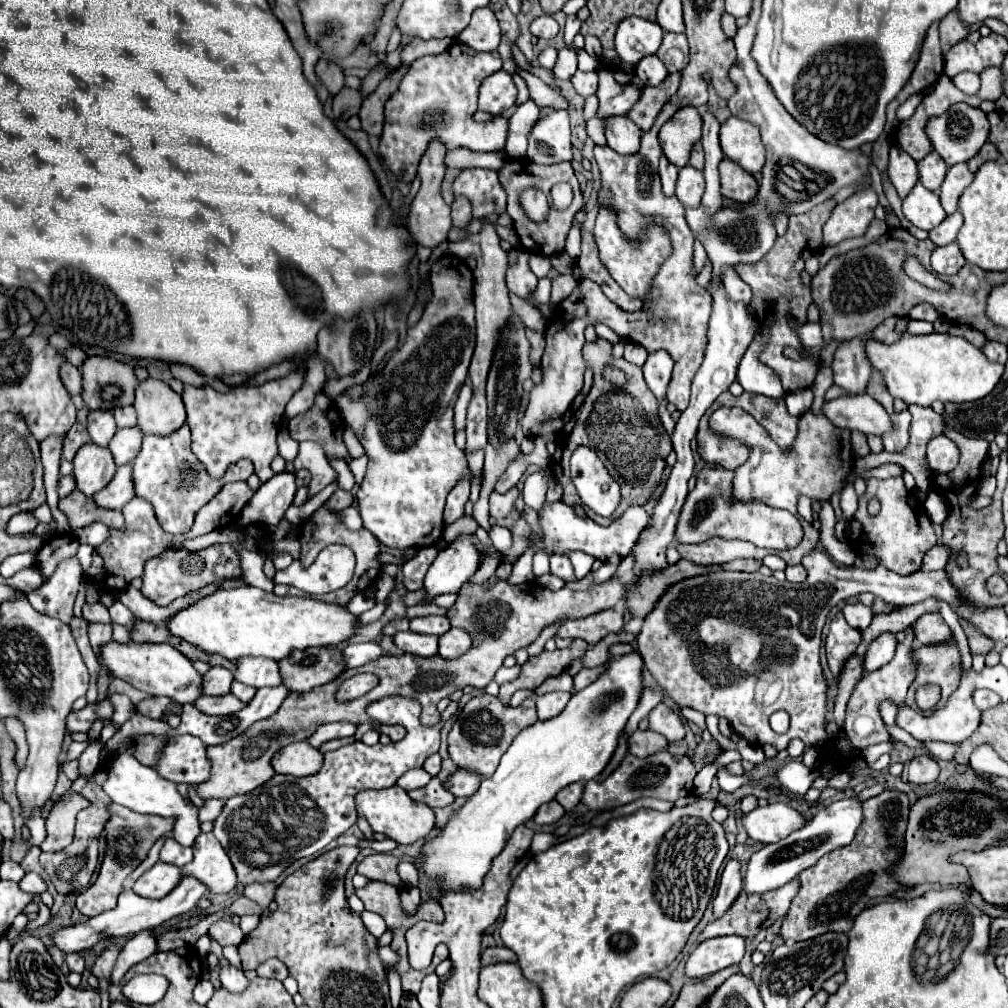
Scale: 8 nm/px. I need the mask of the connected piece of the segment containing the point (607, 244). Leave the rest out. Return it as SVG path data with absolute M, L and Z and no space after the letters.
M600 208L598 218L596 218L596 226L594 226L594 236L600 248L600 258L602 264L608 268L610 276L620 284L620 288L632 296L632 298L644 298L650 290L652 278L658 272L658 266L670 256L672 246L670 246L670 238L666 234L666 230L658 224L650 224L648 230L642 234L642 240L638 244L628 242L622 232L616 226L616 214L608 208Z

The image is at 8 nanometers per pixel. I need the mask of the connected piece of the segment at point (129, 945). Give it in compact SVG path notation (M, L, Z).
M140 932L136 934L134 938L130 938L126 942L126 946L122 948L116 964L114 964L114 970L112 970L112 975L110 977L110 982L112 984L119 984L122 980L122 976L138 962L142 962L146 956L150 956L154 952L154 936L150 932Z

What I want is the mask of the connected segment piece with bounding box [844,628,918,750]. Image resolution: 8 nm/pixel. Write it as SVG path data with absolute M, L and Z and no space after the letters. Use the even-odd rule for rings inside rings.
M908 628L908 630L904 630L904 632L906 632L906 638L904 638L902 642L898 642L894 658L892 658L886 666L882 666L882 668L870 672L870 674L864 674L864 678L858 680L856 686L854 686L854 690L852 690L852 696L850 696L848 706L846 706L846 724L844 724L844 728L846 728L846 734L848 734L850 744L852 744L854 748L860 748L860 750L862 750L862 748L866 748L866 746L872 746L872 744L888 742L888 740L890 740L890 734L886 732L884 722L882 722L882 718L880 718L878 706L880 706L882 700L892 700L892 702L896 702L896 704L904 702L906 690L908 690L908 686L912 684L912 680L914 680L916 662L918 662L918 660L914 658L914 646L912 646L914 632L912 632L912 628Z

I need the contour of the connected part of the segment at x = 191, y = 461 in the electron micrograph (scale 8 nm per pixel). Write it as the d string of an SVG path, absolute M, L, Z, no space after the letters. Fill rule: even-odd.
M184 424L174 434L168 434L168 436L152 436L152 434L144 436L142 450L134 460L136 496L152 502L160 526L168 534L190 532L196 512L202 506L206 506L214 498L214 494L218 494L218 490L222 490L224 484L248 480L250 474L254 474L252 462L240 460L240 462L236 462L228 468L224 478L220 478L220 480L210 478L206 474L204 466L194 458L192 450L190 450L190 428L188 428L188 424Z

